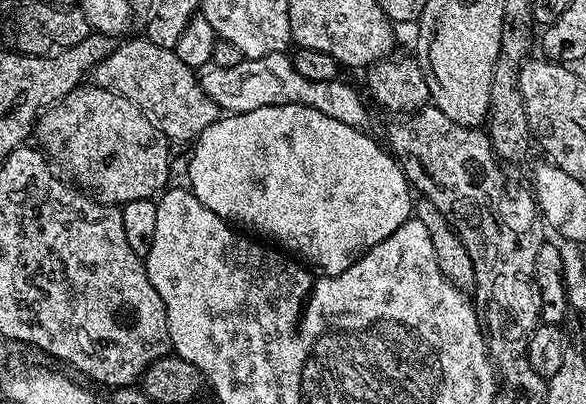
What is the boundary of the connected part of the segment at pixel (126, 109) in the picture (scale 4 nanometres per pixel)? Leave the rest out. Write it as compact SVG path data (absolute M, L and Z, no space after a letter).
M108 91L104 95L78 97L78 99L66 101L62 109L58 109L58 103L52 107L56 113L49 113L47 110L34 124L34 139L37 139L35 142L39 150L43 151L61 172L69 171L73 175L71 178L101 203L123 205L139 199L152 199L159 196L169 186L168 147L170 148L170 141L148 120L146 113L138 109L138 105L134 105L126 97Z

